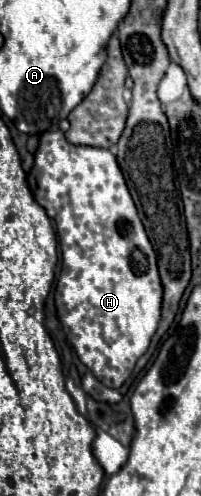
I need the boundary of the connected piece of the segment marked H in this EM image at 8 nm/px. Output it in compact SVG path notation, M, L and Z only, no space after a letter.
M61 130L45 132L41 134L35 164L27 182L35 200L57 224L63 266L55 286L55 306L63 332L75 348L79 360L95 374L95 378L109 388L119 388L131 376L135 362L145 354L151 336L157 330L163 286L155 250L145 234L115 156L103 148L73 146L65 140Z

